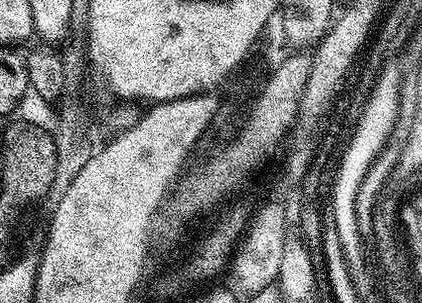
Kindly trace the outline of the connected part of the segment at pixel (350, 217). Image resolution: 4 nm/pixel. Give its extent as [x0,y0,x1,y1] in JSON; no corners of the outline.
[331,59,403,273]

